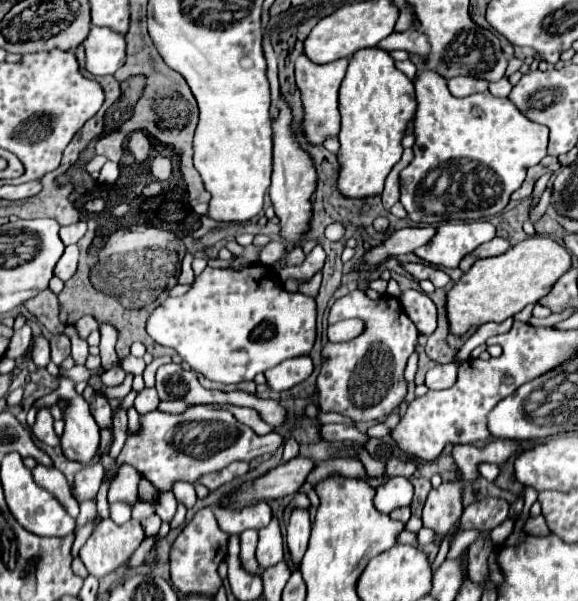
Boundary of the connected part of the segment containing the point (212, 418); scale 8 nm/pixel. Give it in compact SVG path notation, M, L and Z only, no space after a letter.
M191 407L181 415L167 415L153 411L141 417L141 433L137 437L127 437L123 451L117 457L113 475L121 463L133 465L143 473L159 491L171 489L175 481L195 481L197 477L219 471L231 461L251 461L253 457L273 453L281 445L281 435L267 433L257 435L251 427L243 423L231 423L227 411L211 407Z

